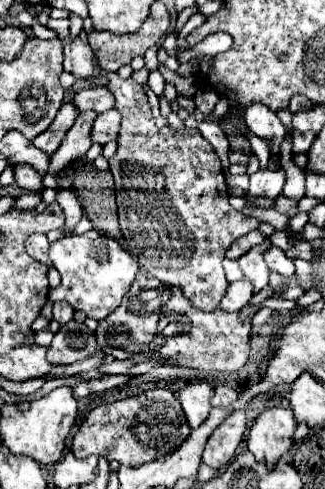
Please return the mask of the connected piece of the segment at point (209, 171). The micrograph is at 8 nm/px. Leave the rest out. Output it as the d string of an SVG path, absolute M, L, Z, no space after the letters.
M49 19L47 29L53 29L65 49L65 71L77 79L105 75L109 89L115 95L115 109L121 111L119 149L109 159L115 177L119 225L127 247L147 273L167 285L179 285L183 295L201 309L215 309L227 291L223 259L237 233L245 235L257 229L253 217L237 217L229 205L221 159L205 137L189 127L157 127L147 95L137 81L123 79L117 73L101 71L95 65L95 55L89 43L71 37L69 19Z

